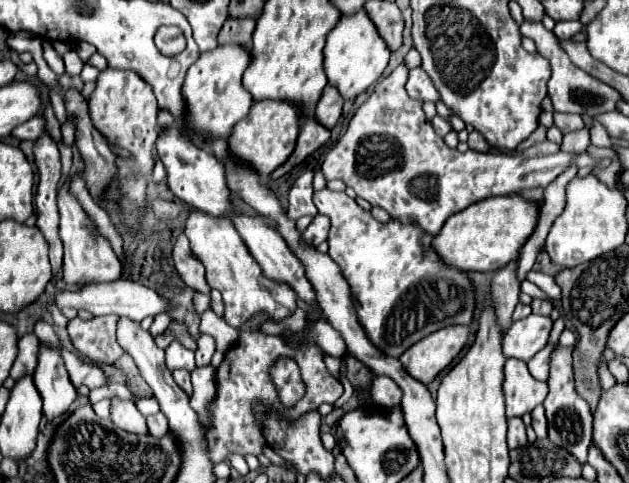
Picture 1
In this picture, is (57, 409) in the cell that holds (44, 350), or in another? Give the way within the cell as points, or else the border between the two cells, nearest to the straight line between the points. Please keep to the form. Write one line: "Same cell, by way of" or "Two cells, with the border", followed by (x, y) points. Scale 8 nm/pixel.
Same cell, by way of (50, 394)

